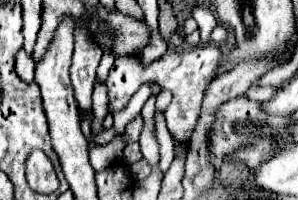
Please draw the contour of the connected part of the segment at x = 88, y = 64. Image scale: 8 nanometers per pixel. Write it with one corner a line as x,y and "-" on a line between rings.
84,28
80,32
74,32
74,58
70,66
70,78
74,86
74,96
80,104
82,110
90,110
92,106
92,88
94,88
94,78
96,78
96,68
100,64
102,52
84,36

